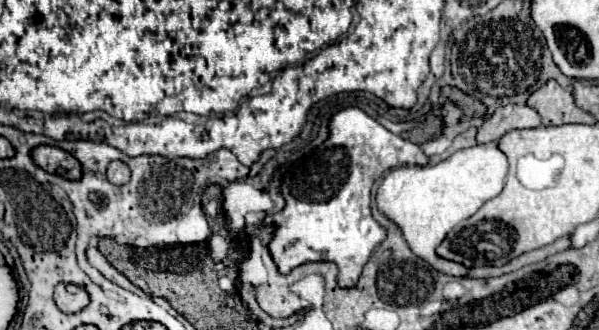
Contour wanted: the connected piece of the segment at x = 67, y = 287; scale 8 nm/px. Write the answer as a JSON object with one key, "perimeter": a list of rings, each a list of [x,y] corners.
{"perimeter":[[[60,283],[54,291],[54,301],[56,301],[58,309],[64,313],[78,313],[90,303],[90,297],[88,297],[86,289],[80,285]]]}

